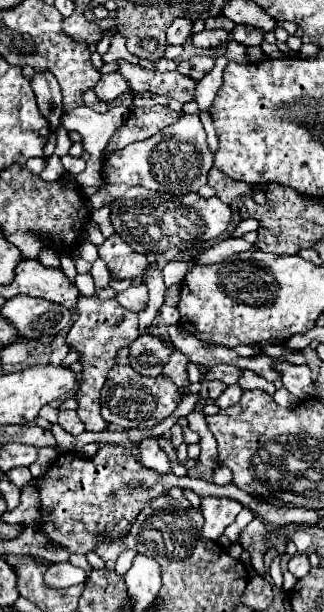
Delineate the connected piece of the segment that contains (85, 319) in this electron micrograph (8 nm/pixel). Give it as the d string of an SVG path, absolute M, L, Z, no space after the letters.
M78 298L78 320L72 324L66 342L80 350L80 362L84 364L80 388L76 392L78 400L78 416L82 422L86 422L86 430L100 432L106 428L106 422L100 416L100 390L106 382L106 376L110 368L116 364L116 354L120 348L130 346L138 338L138 316L126 308L122 308L114 298L112 300L100 300L100 298Z

